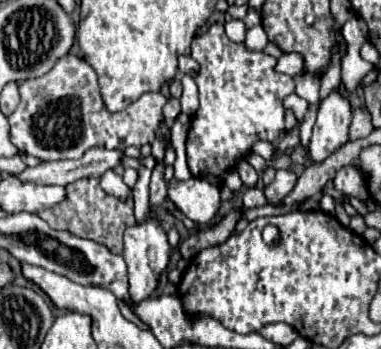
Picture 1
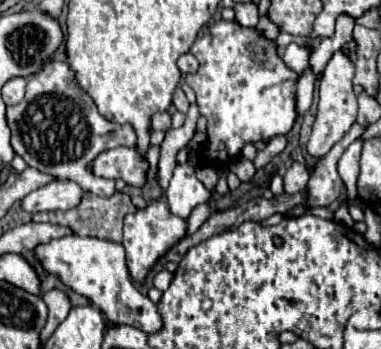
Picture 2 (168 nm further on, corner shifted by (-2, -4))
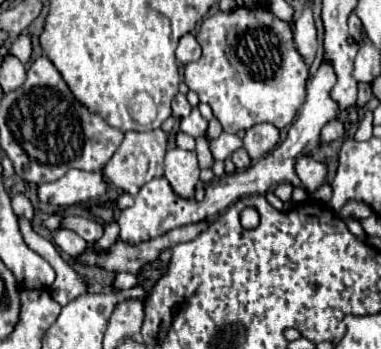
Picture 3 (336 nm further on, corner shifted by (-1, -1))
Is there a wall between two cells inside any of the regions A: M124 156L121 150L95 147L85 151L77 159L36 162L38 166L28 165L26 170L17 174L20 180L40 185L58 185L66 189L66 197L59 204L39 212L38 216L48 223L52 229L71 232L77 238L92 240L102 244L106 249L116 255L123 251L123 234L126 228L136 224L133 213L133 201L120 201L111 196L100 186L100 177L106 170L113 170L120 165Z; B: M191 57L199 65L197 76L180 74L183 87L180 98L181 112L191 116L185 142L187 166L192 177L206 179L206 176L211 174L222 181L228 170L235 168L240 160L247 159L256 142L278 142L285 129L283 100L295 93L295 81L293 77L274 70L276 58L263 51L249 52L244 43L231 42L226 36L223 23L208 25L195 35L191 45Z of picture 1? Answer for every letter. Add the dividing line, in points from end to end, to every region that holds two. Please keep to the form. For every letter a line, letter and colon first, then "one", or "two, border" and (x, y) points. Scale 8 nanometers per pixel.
A: two, border (99, 177), (82, 177), (64, 186)
B: two, border (195, 77), (198, 106), (193, 113), (193, 117)

